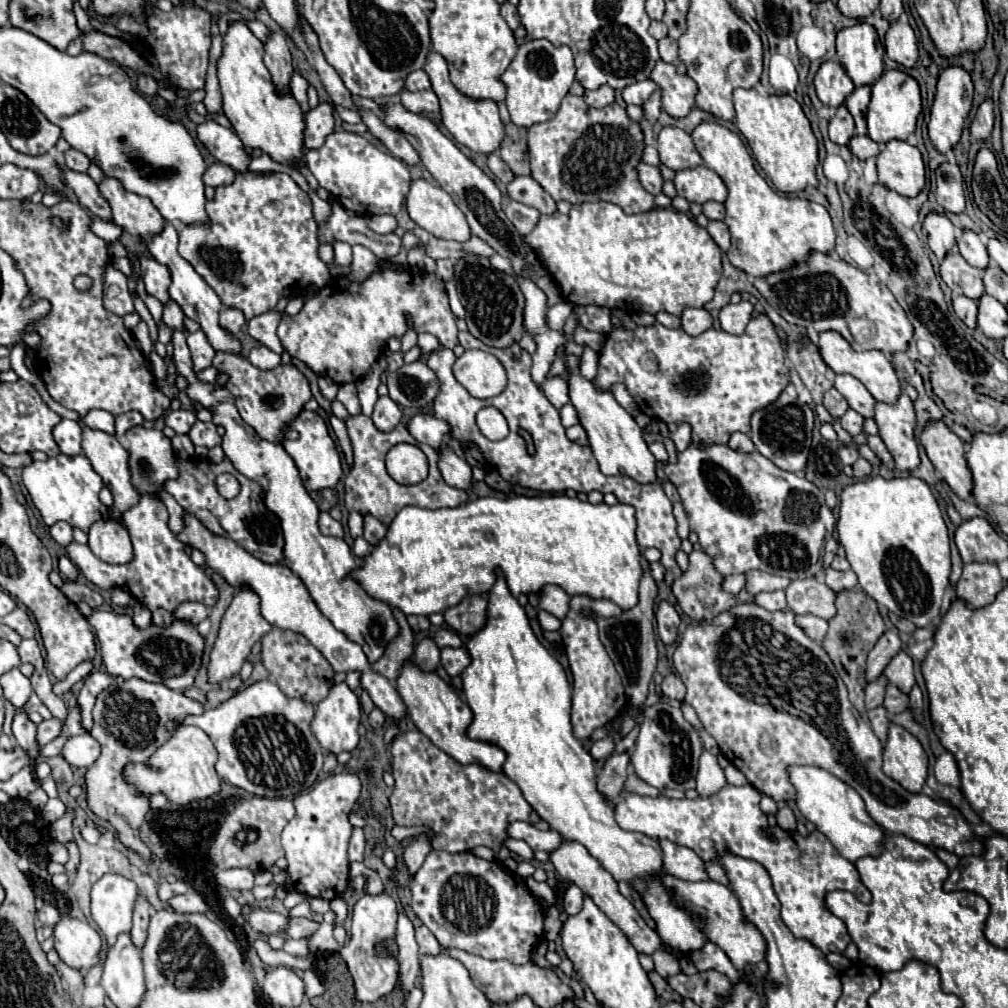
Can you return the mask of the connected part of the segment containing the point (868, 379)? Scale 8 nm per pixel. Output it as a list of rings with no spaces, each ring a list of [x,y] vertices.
[[[821,332],[817,346],[819,346],[819,352],[821,352],[825,364],[831,366],[835,370],[835,374],[851,374],[851,376],[855,376],[857,380],[861,380],[865,384],[865,388],[871,392],[871,396],[877,402],[895,404],[899,400],[899,396],[903,392],[901,390],[901,380],[897,378],[893,364],[887,360],[887,356],[883,352],[871,350],[871,352],[861,352],[859,354],[853,348],[849,348],[849,342],[837,332]]]

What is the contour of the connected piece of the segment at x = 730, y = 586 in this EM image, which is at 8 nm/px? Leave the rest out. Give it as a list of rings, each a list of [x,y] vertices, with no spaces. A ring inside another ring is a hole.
[[[733,574],[723,582],[723,588],[729,592],[739,592],[743,586],[745,586],[745,574]]]

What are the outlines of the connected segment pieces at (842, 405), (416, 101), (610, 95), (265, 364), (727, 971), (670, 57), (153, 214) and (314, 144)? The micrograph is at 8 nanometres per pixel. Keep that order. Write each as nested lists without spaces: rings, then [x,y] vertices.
[[[831,388],[831,390],[823,396],[823,406],[829,410],[829,414],[831,414],[833,418],[841,418],[841,416],[849,410],[847,400],[845,400],[835,388]]]
[[[421,90],[421,92],[401,92],[401,102],[411,112],[439,112],[439,98],[433,90]]]
[[[601,86],[597,90],[587,90],[585,92],[585,102],[593,108],[605,108],[609,106],[611,102],[615,102],[615,90],[609,88],[609,86]]]
[[[257,346],[249,354],[249,362],[253,366],[257,366],[259,370],[273,370],[273,368],[277,368],[281,364],[281,356],[275,354],[275,352],[271,352],[265,346]]]
[[[707,942],[705,948],[701,952],[693,952],[691,962],[697,966],[697,970],[705,972],[705,970],[719,970],[723,972],[733,984],[739,980],[737,978],[737,970],[731,964],[731,960],[727,958],[727,954],[713,942]]]
[[[665,38],[665,40],[659,40],[659,54],[661,54],[661,60],[667,62],[667,64],[673,64],[679,54],[677,54],[677,42],[673,38]]]
[[[105,176],[99,190],[113,210],[115,224],[127,230],[131,236],[145,240],[163,232],[167,222],[149,198],[127,192],[119,180],[109,176]]]
[[[319,102],[317,108],[309,108],[305,124],[305,148],[321,148],[325,138],[335,130],[333,106],[329,102]]]

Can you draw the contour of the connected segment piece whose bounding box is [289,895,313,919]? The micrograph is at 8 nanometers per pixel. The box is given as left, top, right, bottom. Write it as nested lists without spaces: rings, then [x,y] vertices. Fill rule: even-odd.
[[[305,895],[305,901],[301,904],[298,904],[289,911],[290,916],[293,917],[306,917],[313,919],[312,912],[310,910],[310,902],[312,898]]]

